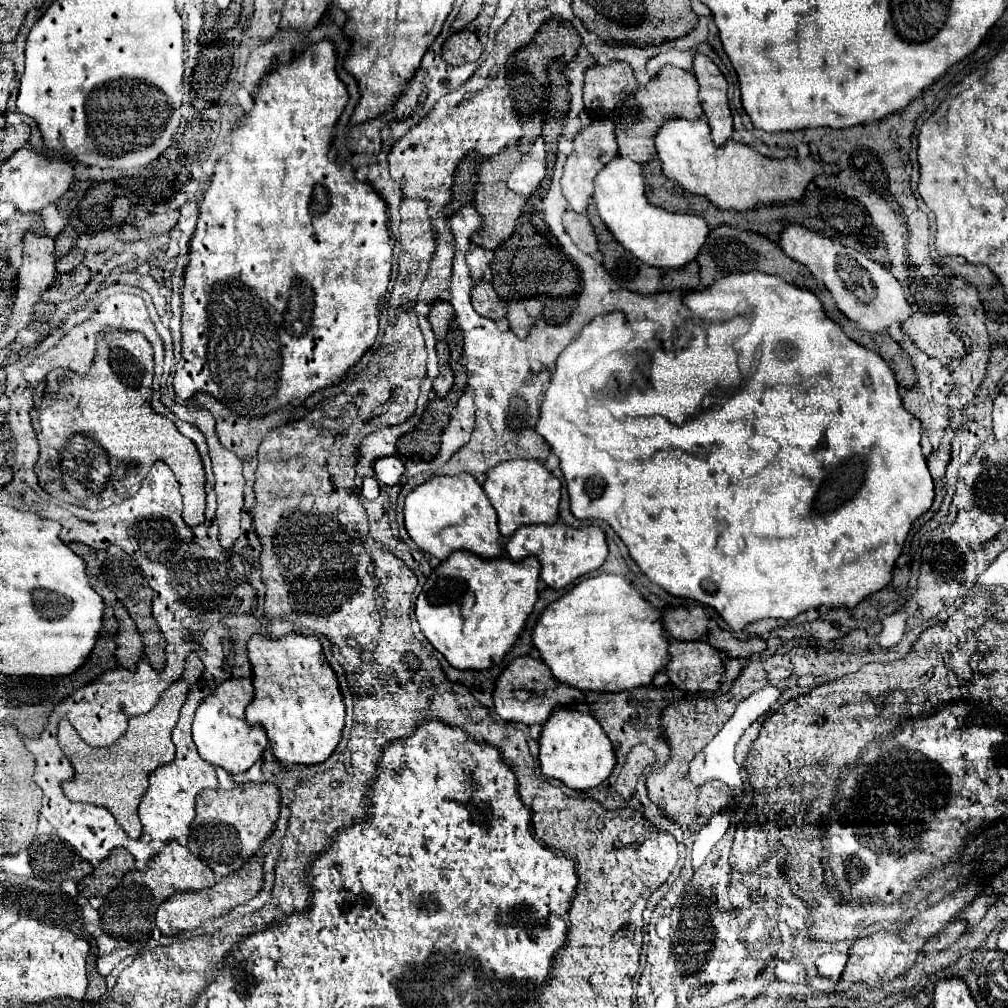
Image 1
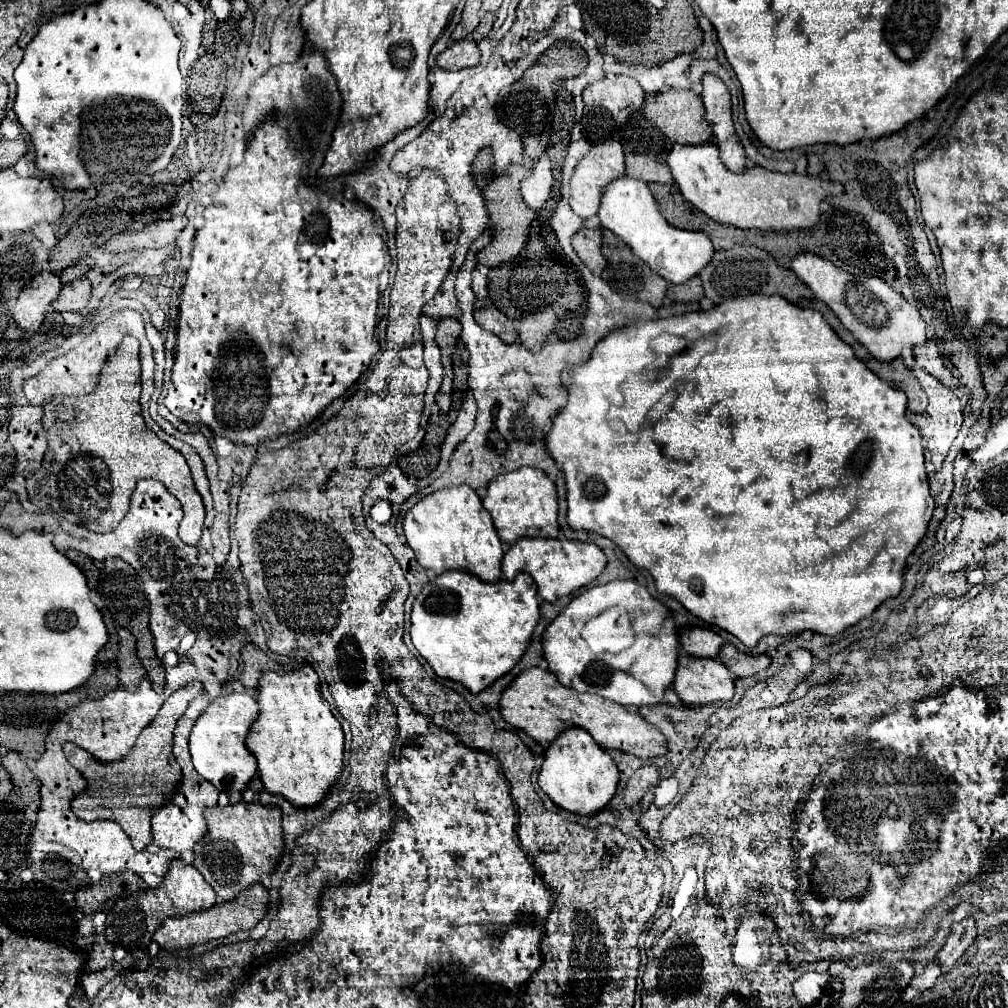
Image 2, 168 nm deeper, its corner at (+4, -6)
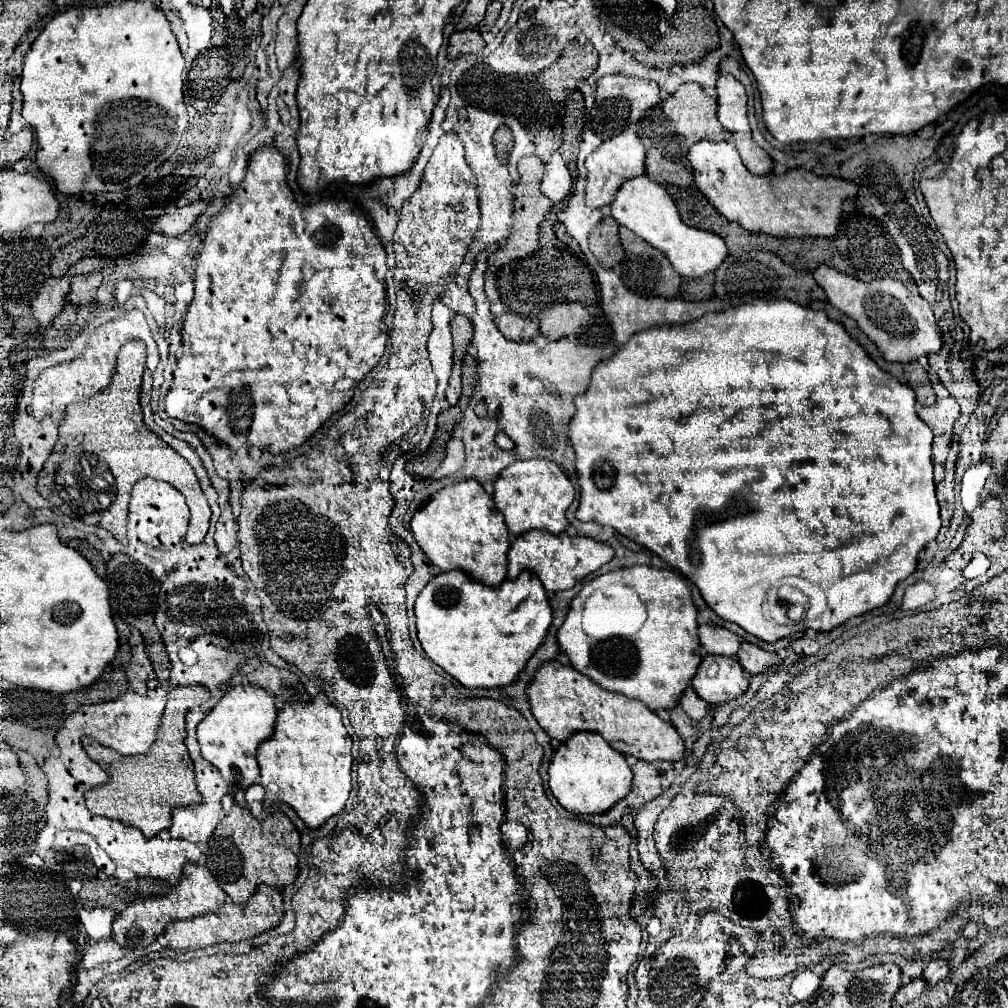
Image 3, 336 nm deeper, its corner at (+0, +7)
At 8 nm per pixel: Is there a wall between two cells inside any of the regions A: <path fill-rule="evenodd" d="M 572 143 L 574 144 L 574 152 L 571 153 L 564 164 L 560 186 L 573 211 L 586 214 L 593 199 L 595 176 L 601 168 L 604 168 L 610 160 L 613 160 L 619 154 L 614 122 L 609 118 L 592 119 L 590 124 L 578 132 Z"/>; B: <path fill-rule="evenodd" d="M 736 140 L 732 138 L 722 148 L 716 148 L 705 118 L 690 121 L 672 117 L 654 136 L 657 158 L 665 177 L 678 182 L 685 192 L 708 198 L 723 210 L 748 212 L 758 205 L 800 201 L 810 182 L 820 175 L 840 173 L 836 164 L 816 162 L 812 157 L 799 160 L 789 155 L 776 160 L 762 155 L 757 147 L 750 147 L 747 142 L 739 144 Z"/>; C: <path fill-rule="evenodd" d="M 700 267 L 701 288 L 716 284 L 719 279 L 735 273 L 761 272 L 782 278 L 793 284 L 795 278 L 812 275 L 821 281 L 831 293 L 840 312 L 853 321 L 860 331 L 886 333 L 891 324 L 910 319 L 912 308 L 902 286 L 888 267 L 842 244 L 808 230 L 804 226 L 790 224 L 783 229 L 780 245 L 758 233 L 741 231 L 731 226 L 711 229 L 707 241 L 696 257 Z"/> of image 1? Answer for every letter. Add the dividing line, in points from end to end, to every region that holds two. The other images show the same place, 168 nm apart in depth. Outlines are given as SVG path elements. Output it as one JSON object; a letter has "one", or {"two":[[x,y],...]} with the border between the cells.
{"A":"one","B":"one","C":{"two":[[780,245],[786,255],[798,261],[809,273]]}}

